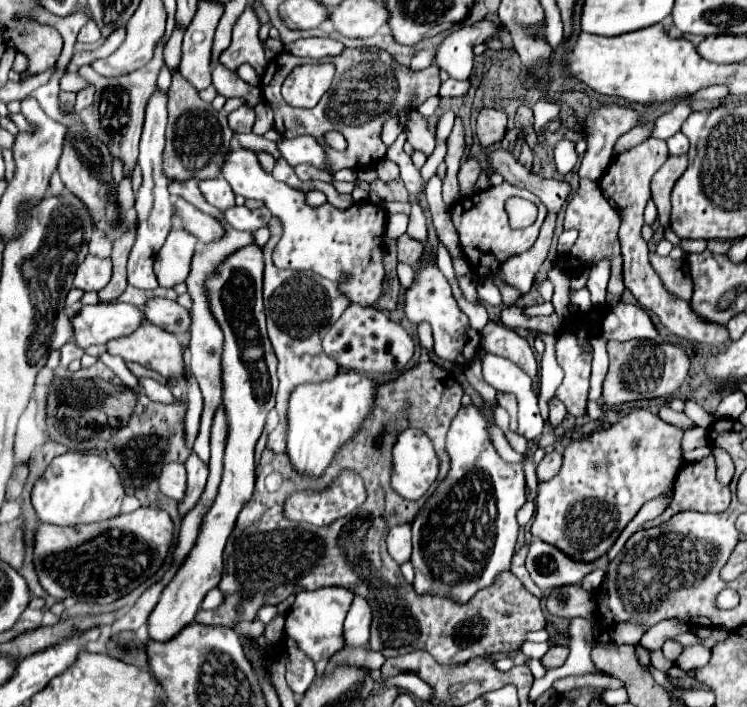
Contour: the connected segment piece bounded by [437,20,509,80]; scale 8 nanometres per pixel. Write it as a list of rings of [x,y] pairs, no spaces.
[[[481,20],[469,26],[457,26],[437,48],[437,66],[447,70],[455,80],[469,80],[471,76],[471,50],[489,38],[503,38],[509,28],[491,20]]]

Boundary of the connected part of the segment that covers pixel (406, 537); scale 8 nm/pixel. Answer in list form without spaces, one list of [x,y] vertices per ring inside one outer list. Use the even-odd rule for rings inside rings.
[[[401,524],[401,526],[395,526],[389,530],[387,550],[399,566],[409,560],[409,556],[411,556],[411,526],[409,524]]]

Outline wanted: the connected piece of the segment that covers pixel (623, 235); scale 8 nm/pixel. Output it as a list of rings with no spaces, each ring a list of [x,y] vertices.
[[[649,138],[645,142],[641,142],[639,146],[617,154],[613,158],[613,162],[609,164],[607,172],[603,174],[599,188],[605,194],[607,202],[619,212],[621,216],[621,230],[619,230],[619,240],[621,240],[621,252],[623,252],[623,282],[625,288],[629,288],[633,292],[633,296],[637,298],[637,302],[647,308],[653,310],[661,322],[675,332],[677,336],[685,338],[685,340],[695,340],[695,342],[703,342],[703,344],[711,344],[711,346],[727,346],[731,342],[731,336],[727,332],[725,326],[715,324],[705,320],[703,316],[699,316],[693,308],[691,302],[681,300],[679,296],[671,294],[661,278],[655,274],[655,270],[649,264],[647,258],[647,242],[641,238],[641,226],[643,226],[643,208],[651,196],[649,184],[651,178],[655,176],[655,172],[665,164],[665,160],[669,158],[669,150],[665,140],[657,140],[657,138]]]

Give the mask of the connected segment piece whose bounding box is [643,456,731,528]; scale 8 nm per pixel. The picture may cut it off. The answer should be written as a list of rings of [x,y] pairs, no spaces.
[[[705,456],[703,460],[697,460],[697,462],[687,462],[679,474],[677,474],[677,480],[675,480],[675,498],[673,502],[669,504],[669,508],[657,516],[655,520],[649,520],[643,524],[643,528],[649,528],[649,526],[657,526],[657,524],[663,524],[665,520],[669,520],[673,514],[677,512],[683,512],[683,510],[697,510],[697,512],[723,512],[731,502],[731,492],[727,486],[723,486],[717,478],[715,478],[715,460],[713,456]]]

